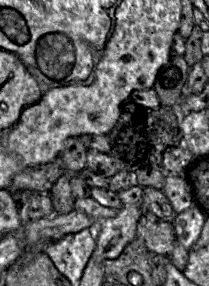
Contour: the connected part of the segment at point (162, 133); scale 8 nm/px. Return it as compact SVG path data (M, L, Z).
M130 100L124 102L116 124L107 134L110 143L108 154L117 170L134 173L143 168L161 169L164 151L183 145L178 114L180 113L176 109L168 107L146 108Z

